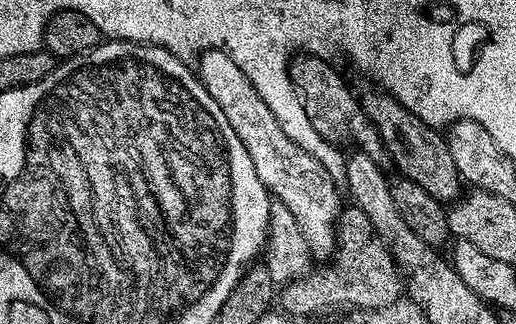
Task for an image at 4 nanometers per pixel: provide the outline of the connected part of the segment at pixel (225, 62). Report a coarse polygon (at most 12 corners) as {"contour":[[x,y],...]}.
{"contour":[[225,51],[200,84],[313,260],[336,254],[338,184],[290,141]]}

